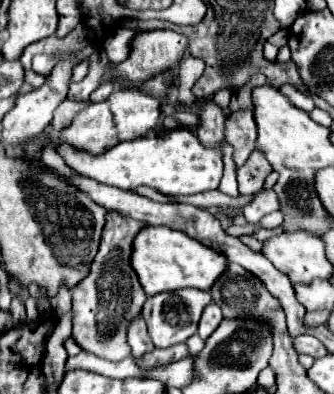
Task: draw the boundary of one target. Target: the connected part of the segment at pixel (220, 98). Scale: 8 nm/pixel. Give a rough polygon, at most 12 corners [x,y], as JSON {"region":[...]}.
{"region":[[232,87],[219,91],[212,98],[222,107],[226,118],[231,115],[229,102]]}

